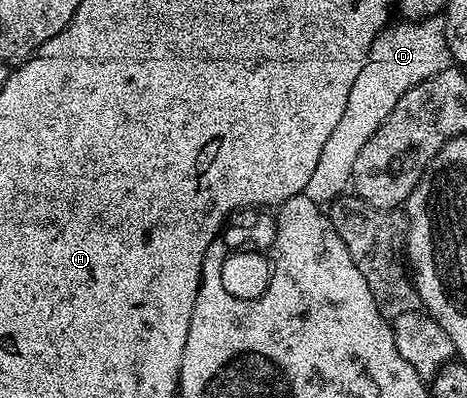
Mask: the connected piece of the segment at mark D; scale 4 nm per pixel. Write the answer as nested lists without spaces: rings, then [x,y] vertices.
[[[444,16],[425,17],[421,21],[401,19],[398,22],[398,25],[386,25],[371,43],[363,71],[359,71],[359,79],[355,79],[351,95],[347,95],[347,111],[343,111],[343,119],[339,119],[335,131],[331,131],[319,155],[319,163],[315,163],[315,172],[311,179],[307,179],[303,195],[316,205],[332,203],[350,188],[355,159],[359,159],[363,143],[367,143],[375,131],[379,131],[391,111],[395,111],[395,103],[399,103],[399,99],[403,99],[411,87],[450,68]]]

